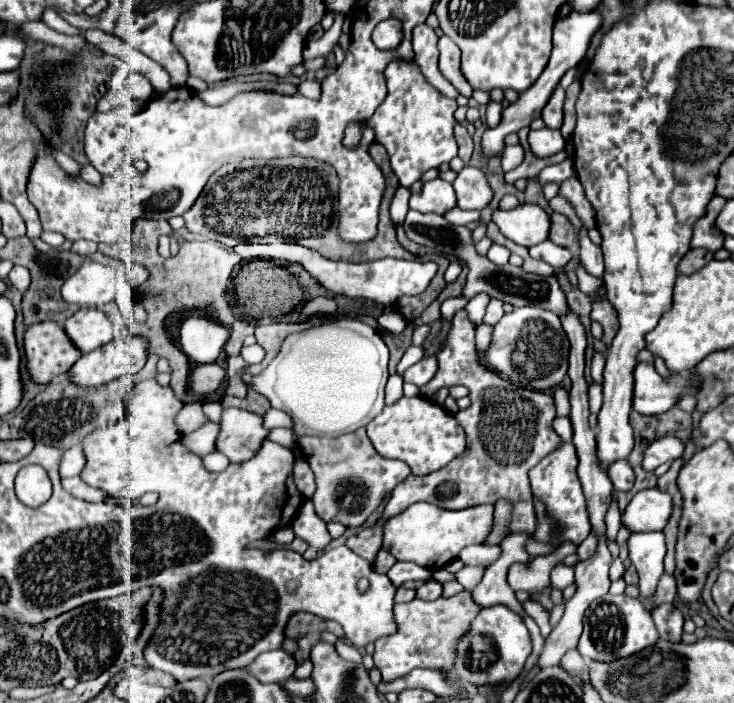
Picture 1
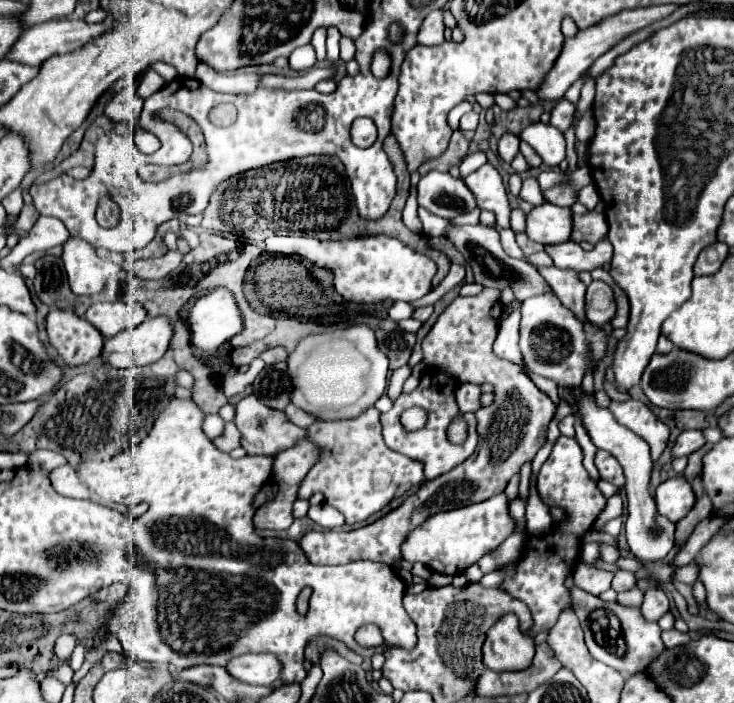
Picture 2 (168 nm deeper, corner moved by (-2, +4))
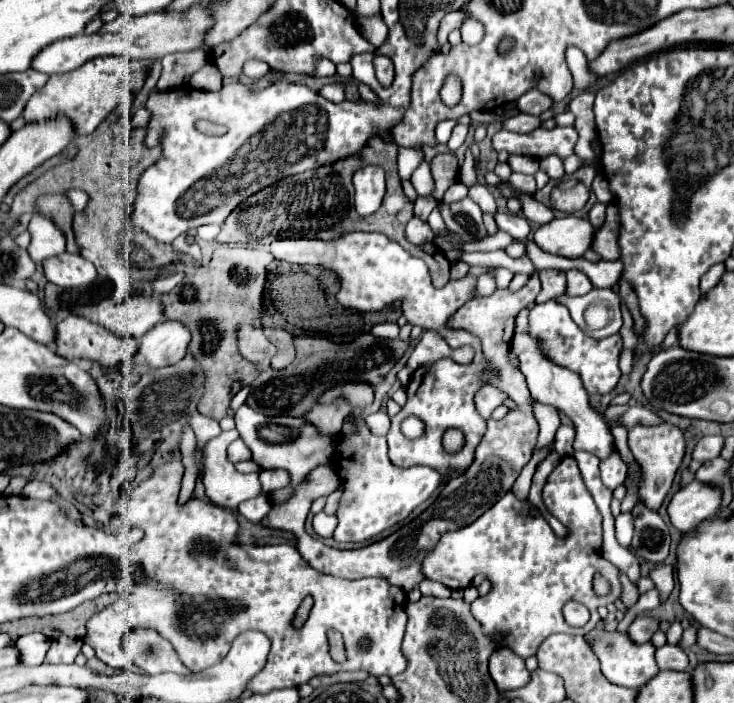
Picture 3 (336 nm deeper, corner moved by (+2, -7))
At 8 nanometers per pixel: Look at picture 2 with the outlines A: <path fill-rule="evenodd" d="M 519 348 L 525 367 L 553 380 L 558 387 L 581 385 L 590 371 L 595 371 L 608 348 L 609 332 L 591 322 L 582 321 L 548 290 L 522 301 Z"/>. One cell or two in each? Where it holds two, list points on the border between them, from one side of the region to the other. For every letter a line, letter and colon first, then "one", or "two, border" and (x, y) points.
A: one

